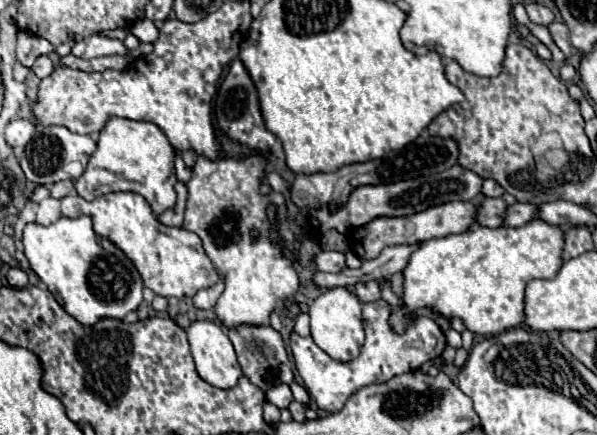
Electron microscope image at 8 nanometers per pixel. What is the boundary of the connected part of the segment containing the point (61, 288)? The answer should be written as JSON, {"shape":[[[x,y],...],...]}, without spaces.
{"shape":[[[62,216],[48,226],[30,222],[24,228],[22,242],[30,268],[80,324],[90,326],[102,318],[122,320],[140,306],[144,286],[136,266],[114,242],[92,230],[90,216]]]}

